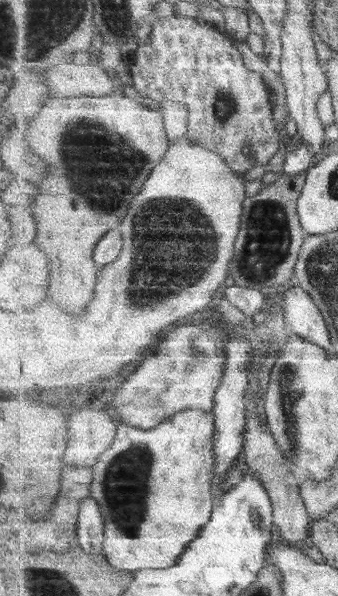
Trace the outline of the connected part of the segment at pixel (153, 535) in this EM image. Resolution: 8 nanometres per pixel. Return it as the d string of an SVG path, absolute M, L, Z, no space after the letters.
M188 409L177 412L152 430L118 422L112 448L102 454L93 466L94 480L90 491L90 497L102 509L105 522L104 554L112 566L131 573L149 568L173 567L189 544L200 536L205 524L210 522L217 502L213 496L217 463L214 418L214 412Z

